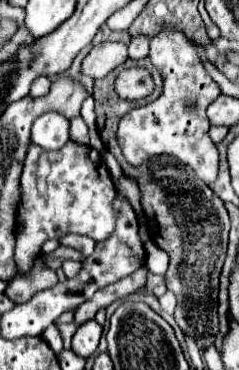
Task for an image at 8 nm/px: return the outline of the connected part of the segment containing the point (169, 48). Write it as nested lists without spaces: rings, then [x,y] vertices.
[[[170,25],[152,37],[148,57],[164,77],[164,93],[156,101],[136,107],[122,117],[118,127],[118,143],[124,157],[138,167],[152,155],[174,155],[184,165],[192,167],[206,185],[214,183],[218,179],[218,151],[208,137],[210,121],[206,117],[206,109],[220,95],[220,87],[206,73],[194,43]]]

